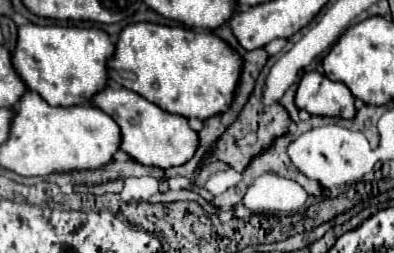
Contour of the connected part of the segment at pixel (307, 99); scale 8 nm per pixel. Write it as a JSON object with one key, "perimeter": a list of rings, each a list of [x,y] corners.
{"perimeter":[[[310,71],[302,77],[296,91],[296,107],[308,111],[310,115],[342,117],[354,119],[354,95],[344,83],[330,81],[318,71]]]}

